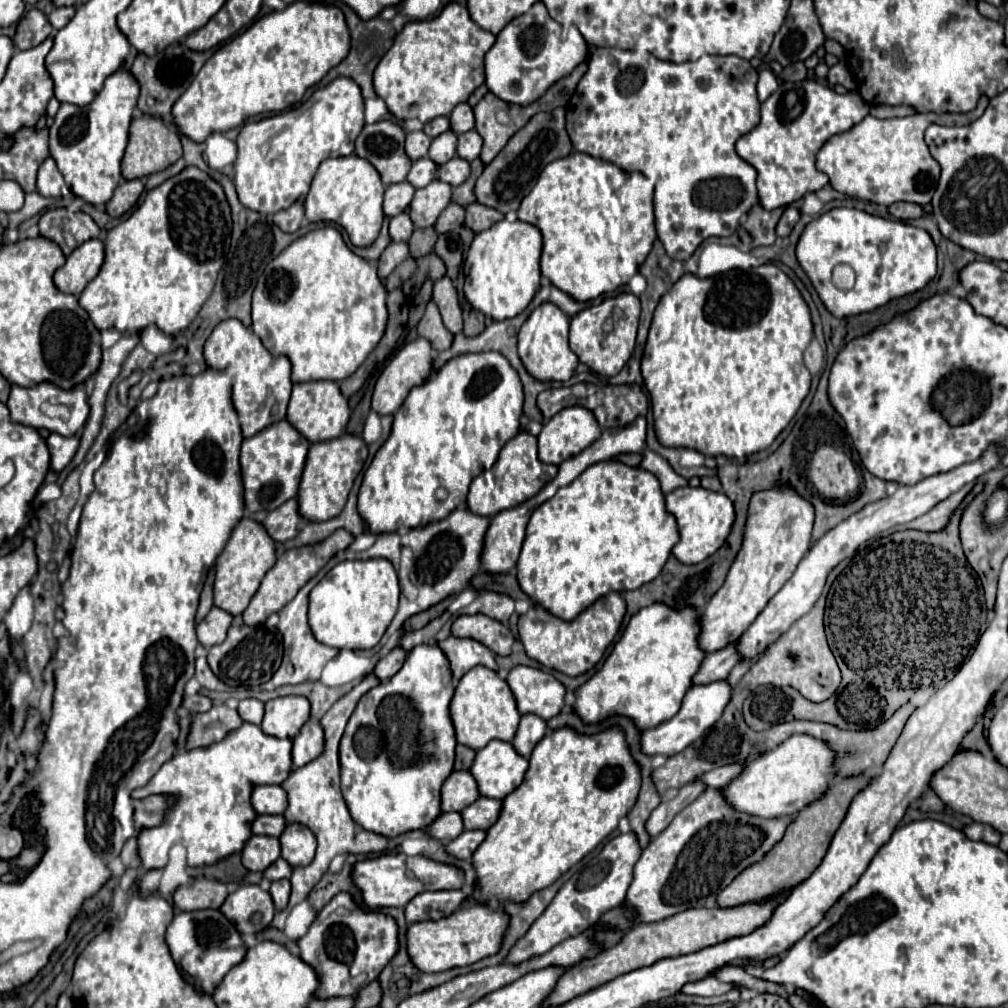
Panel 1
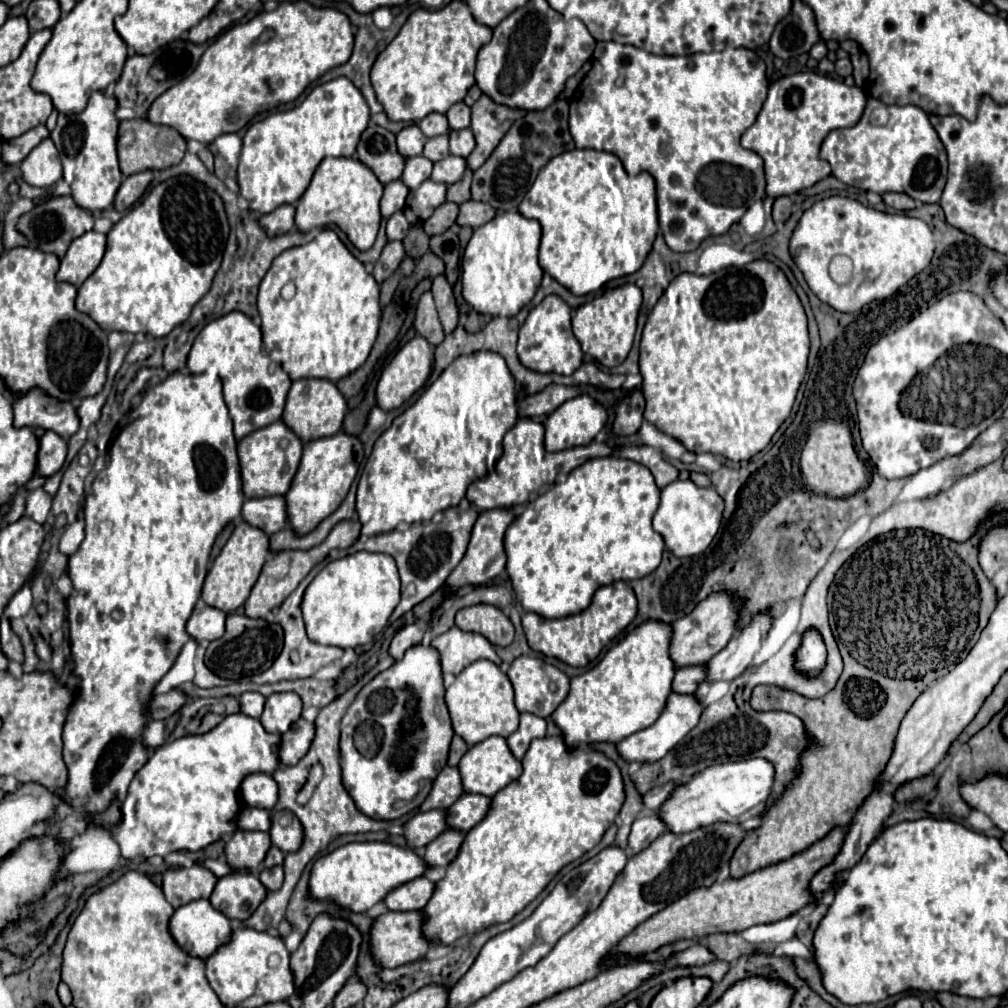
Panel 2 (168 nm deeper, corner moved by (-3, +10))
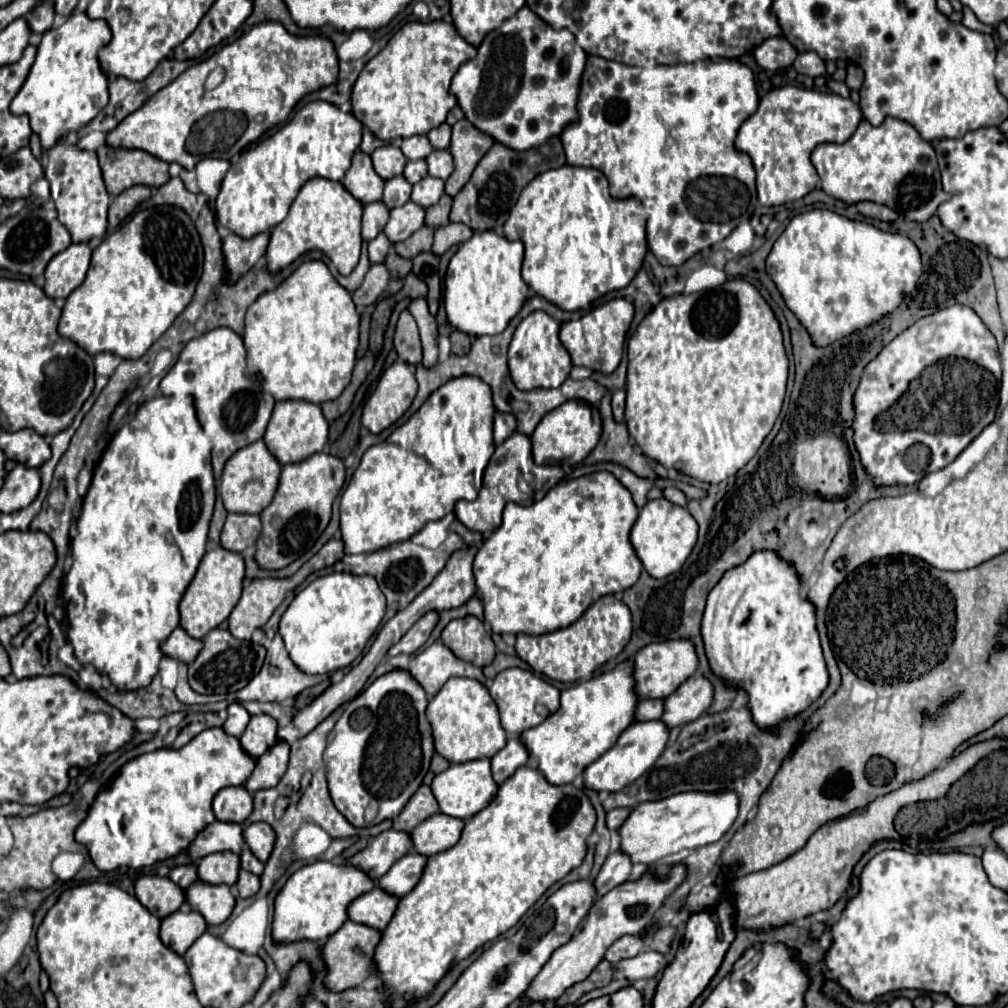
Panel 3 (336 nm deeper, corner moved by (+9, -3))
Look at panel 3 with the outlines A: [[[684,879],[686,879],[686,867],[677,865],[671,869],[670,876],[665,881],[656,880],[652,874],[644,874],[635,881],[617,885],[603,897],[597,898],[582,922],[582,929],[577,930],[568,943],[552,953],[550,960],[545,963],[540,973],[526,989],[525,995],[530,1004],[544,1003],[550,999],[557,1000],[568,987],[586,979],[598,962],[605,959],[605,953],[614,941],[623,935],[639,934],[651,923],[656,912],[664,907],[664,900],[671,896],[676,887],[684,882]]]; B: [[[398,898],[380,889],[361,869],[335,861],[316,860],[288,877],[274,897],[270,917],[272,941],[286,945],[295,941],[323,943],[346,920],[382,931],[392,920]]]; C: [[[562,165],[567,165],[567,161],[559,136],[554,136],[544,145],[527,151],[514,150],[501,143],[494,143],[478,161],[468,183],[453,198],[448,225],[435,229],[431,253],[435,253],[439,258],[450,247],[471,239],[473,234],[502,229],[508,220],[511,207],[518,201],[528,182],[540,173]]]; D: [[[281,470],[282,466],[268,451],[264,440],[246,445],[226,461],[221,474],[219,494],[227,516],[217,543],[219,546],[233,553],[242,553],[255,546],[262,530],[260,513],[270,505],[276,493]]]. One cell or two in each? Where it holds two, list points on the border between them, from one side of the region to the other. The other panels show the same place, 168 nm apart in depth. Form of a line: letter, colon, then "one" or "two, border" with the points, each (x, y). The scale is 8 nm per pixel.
A: one
B: two, border (375, 884), (370, 890), (360, 894), (345, 909), (348, 919)
C: two, border (449, 222), (463, 222), (473, 233)
D: two, border (227, 513), (255, 513), (259, 516)

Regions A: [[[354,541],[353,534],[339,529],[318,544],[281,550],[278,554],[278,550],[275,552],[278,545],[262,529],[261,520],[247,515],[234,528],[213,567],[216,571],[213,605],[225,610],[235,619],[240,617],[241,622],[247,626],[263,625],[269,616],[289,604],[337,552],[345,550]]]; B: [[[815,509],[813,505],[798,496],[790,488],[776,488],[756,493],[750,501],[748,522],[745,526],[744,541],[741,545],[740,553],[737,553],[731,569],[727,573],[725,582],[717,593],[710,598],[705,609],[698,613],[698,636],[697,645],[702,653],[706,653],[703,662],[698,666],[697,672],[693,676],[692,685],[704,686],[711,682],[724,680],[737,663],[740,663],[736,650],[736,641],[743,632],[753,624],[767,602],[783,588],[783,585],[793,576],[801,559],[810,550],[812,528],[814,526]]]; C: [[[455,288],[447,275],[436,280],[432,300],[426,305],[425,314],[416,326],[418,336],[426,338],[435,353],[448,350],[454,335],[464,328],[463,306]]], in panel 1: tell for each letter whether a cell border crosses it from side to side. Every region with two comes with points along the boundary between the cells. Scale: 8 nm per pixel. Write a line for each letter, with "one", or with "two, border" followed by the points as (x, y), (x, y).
A: two, border (277, 553), (274, 563), (264, 574), (258, 588), (240, 616)
B: two, border (735, 642), (733, 641), (721, 649), (706, 654)
C: two, border (431, 301), (436, 305), (444, 327), (453, 335)

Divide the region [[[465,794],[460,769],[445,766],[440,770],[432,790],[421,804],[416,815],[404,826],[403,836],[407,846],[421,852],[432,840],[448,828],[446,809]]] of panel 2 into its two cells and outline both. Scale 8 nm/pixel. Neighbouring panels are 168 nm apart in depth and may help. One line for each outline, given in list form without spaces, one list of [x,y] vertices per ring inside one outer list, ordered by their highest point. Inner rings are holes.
[[[445,766],[440,770],[432,786],[432,790],[421,804],[419,811],[450,808],[456,800],[465,794],[462,784],[460,769],[453,766]]]
[[[442,809],[417,811],[404,826],[403,836],[407,846],[421,852],[432,840],[448,828],[447,812]]]

